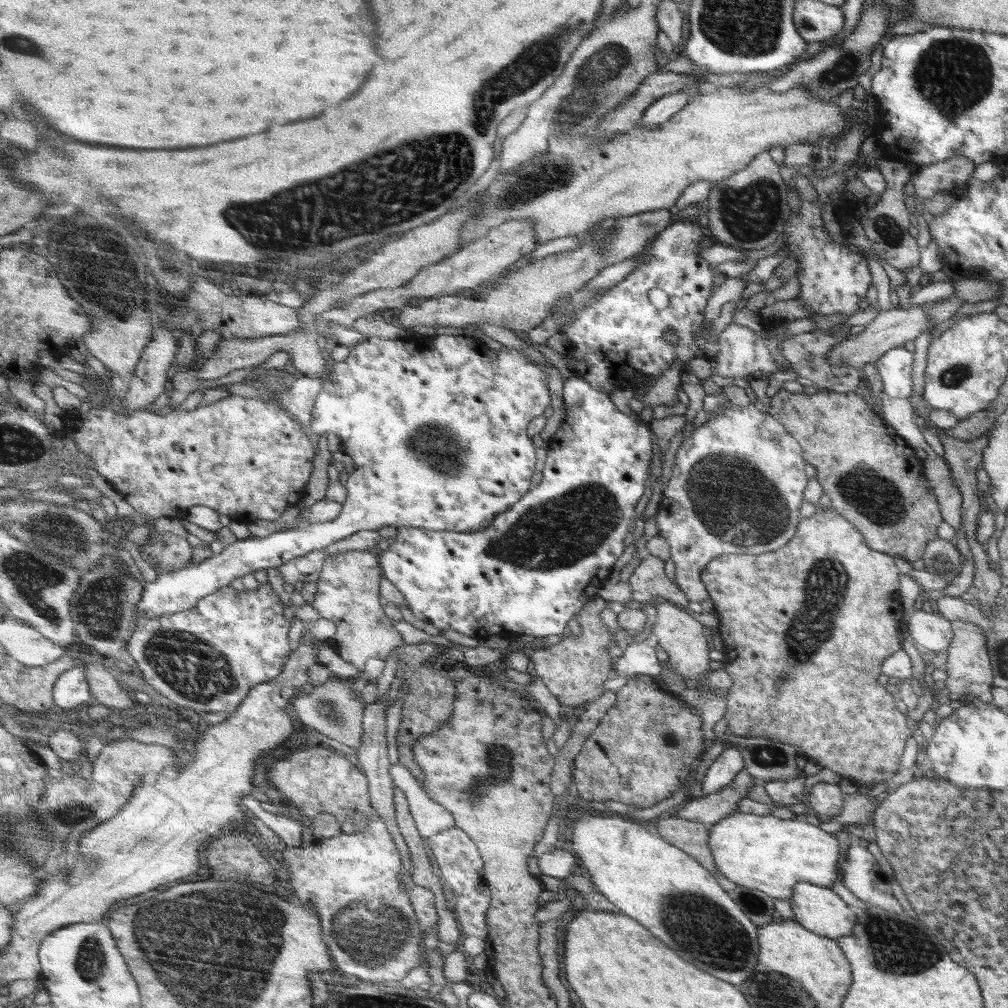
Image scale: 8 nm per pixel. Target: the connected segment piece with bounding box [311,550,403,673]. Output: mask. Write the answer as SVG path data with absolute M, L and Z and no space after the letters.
M348 550L328 556L315 582L317 593L311 602L312 608L322 618L336 625L336 632L331 639L332 648L342 660L358 668L360 673L364 671L369 658L376 657L384 661L395 647L403 646L400 632L392 626L393 620L382 612L378 600L378 584L382 579L380 565L370 550Z

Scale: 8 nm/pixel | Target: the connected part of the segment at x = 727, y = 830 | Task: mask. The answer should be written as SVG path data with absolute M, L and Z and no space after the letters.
M733 812L710 828L710 838L707 843L714 853L716 866L720 875L735 884L742 884L746 888L758 888L764 894L778 899L790 899L795 894L798 882L808 882L820 887L832 888L832 882L838 878L838 858L840 848L834 834L820 830L818 826L800 822L799 818L784 820L770 815L756 815L753 813Z

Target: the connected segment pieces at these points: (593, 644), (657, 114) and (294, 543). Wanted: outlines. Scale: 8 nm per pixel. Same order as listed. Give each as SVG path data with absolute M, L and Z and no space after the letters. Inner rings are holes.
M596 597L596 600L584 606L577 616L582 633L575 633L574 636L571 633L563 635L559 643L536 649L529 657L533 673L545 682L548 690L559 700L566 715L572 714L571 706L578 706L584 700L593 701L600 698L606 692L602 684L608 680L608 672L614 673L612 658L606 650L606 644L610 642L610 638L614 638L614 634L610 634L599 617L605 606L605 600Z
M682 91L661 96L644 111L638 125L647 129L656 128L659 124L670 120L671 116L680 112L688 103L687 94Z
M429 335L422 343L406 342L401 339L390 340L388 338L381 339L376 337L367 337L360 344L350 348L349 356L346 360L336 361L328 376L324 377L324 388L320 390L316 404L314 404L314 412L312 412L312 420L310 420L310 430L316 435L322 433L332 433L340 438L340 451L355 461L356 469L349 474L346 480L347 496L343 502L340 514L326 523L299 526L294 529L280 530L266 538L246 538L239 540L236 544L225 548L219 555L213 555L200 564L191 564L182 570L169 572L168 574L159 574L154 582L148 582L145 586L144 596L137 604L138 619L142 616L148 618L160 618L165 614L176 614L177 612L186 612L196 608L200 600L218 592L225 586L228 586L245 574L253 573L256 570L274 568L284 564L285 562L294 560L299 556L304 556L313 550L327 547L336 540L349 538L351 535L363 531L376 531L383 527L412 527L426 528L430 531L455 531L455 532L477 532L484 531L494 522L496 515L508 511L509 508L518 503L523 495L526 495L530 488L530 476L536 472L534 464L536 464L536 456L534 456L534 444L530 442L527 429L530 422L544 414L544 410L550 406L550 396L548 396L548 380L546 374L540 368L534 368L534 361L528 358L522 358L522 354L515 349L508 349L504 346L496 351L496 364L494 364L494 352L488 348L480 348L481 342L476 342L476 338L467 337L466 335ZM480 480L490 480L490 482L498 482L502 494L494 494L494 492L484 492L480 488Z

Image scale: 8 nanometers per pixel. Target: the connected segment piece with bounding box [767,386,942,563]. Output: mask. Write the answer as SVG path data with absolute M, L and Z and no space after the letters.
M871 388L850 390L848 393L822 391L817 394L792 394L780 389L772 396L767 412L780 422L802 448L808 464L816 468L816 478L823 492L831 498L831 506L856 529L863 534L864 540L878 552L888 556L899 556L910 562L920 560L926 545L936 540L936 530L942 524L939 499L931 493L931 488L924 482L922 462L914 450L900 438L892 426L888 425L877 413L871 410L862 394L871 392Z

